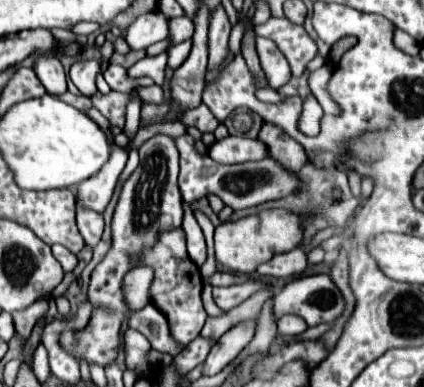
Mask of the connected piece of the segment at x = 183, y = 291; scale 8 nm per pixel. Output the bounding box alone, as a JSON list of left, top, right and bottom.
[131,228,207,346]

